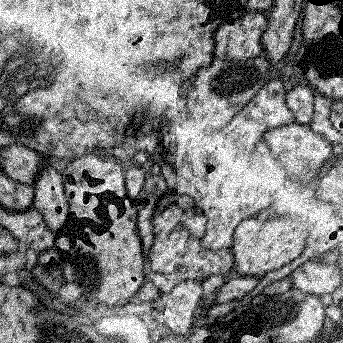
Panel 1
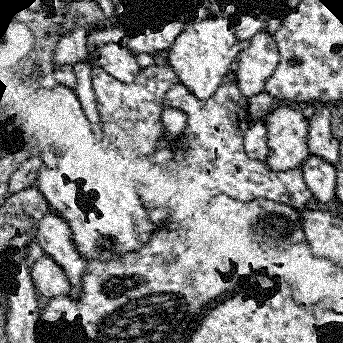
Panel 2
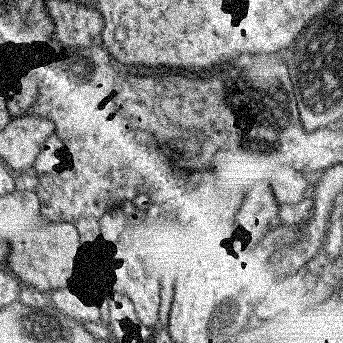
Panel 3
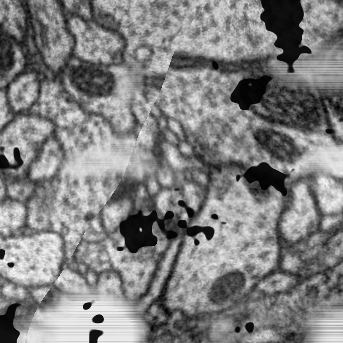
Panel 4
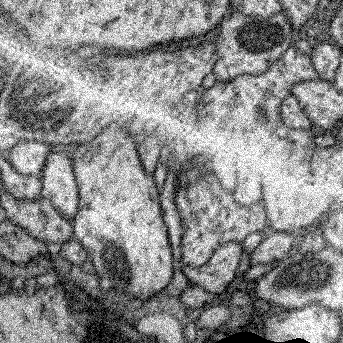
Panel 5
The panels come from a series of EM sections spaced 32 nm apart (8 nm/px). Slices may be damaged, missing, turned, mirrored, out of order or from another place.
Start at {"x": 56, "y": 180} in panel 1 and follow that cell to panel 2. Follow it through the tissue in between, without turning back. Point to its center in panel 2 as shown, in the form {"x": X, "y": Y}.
{"x": 54, "y": 237}

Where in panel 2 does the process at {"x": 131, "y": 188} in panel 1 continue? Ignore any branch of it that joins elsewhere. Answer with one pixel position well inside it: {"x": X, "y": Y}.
{"x": 152, "y": 198}

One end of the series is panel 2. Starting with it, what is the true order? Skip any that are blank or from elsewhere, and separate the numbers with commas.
2, 4, 3, 5, 1

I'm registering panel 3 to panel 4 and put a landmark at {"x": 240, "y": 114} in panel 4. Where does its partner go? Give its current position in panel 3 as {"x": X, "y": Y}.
{"x": 221, "y": 122}

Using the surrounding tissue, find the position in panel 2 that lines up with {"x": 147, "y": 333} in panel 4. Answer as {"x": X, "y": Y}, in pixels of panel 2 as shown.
{"x": 58, "y": 54}

